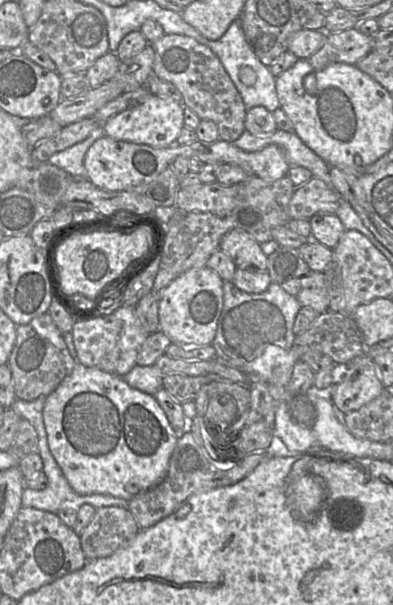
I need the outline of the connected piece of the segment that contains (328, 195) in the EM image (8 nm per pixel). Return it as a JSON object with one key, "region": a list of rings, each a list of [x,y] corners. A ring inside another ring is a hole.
{"region":[[[317,177],[296,187],[290,200],[291,219],[309,220],[316,214],[336,214],[340,200],[335,191]]]}

